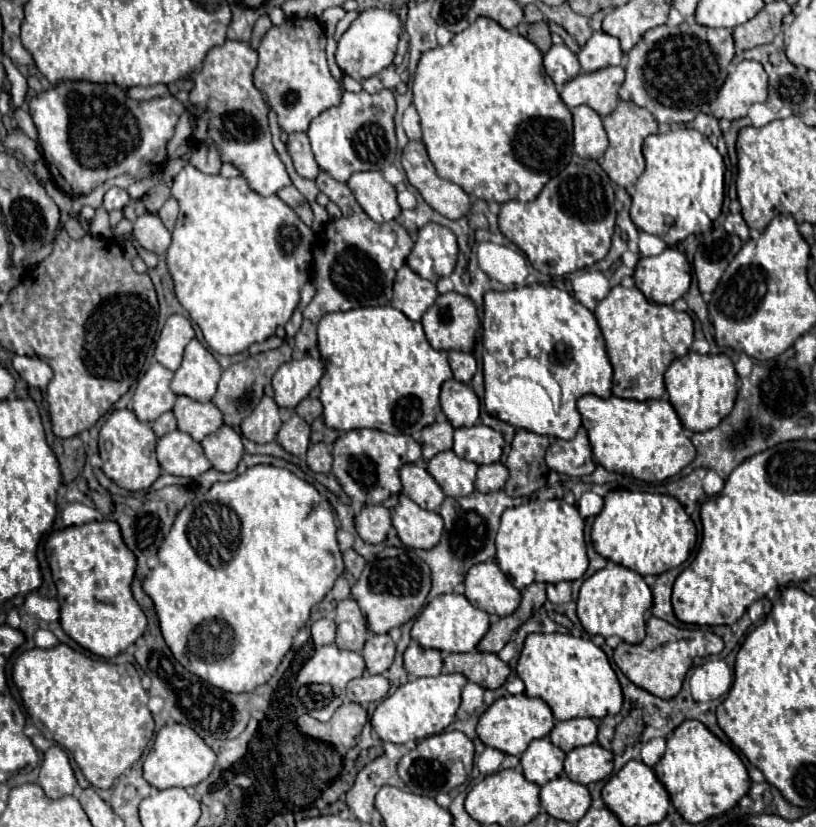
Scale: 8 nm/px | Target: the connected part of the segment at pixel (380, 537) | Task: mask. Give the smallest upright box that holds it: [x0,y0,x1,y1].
[355,505,391,543]

